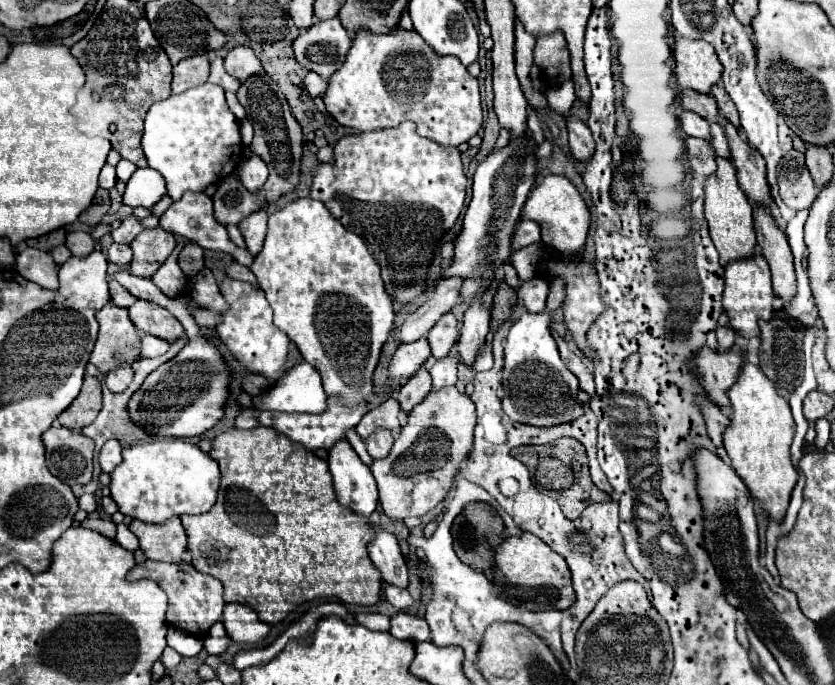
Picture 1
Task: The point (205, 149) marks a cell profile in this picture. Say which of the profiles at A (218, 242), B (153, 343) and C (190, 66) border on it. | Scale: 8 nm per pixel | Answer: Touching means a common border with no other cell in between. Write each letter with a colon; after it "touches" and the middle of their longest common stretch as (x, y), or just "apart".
A: touches (189, 191)
B: apart
C: touches (189, 88)

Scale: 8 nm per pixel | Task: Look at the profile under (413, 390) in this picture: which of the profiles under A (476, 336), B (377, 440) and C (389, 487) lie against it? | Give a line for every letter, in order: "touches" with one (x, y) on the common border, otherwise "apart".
A: apart
B: apart
C: touches (420, 401)

